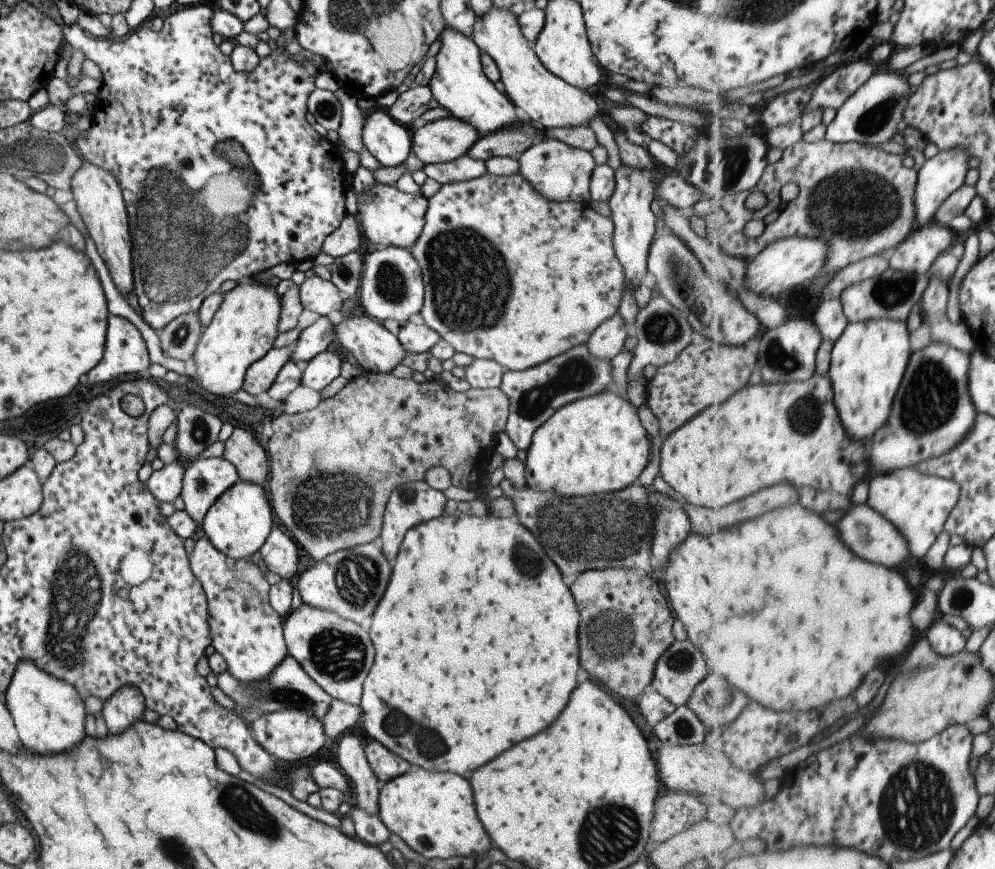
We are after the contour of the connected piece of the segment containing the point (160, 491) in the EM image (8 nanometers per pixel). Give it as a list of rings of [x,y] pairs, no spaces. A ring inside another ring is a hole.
[[[174,460],[160,470],[153,471],[144,485],[157,502],[173,502],[180,496],[183,473],[184,464]]]

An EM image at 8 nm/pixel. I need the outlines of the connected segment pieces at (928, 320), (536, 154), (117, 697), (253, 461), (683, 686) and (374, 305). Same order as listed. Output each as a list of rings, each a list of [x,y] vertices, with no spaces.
[[[939,276],[934,277],[920,302],[921,322],[930,331],[931,343],[949,343],[956,349],[971,353],[977,348],[972,332],[965,323],[949,321],[947,302],[949,286]]]
[[[542,136],[540,140],[520,152],[516,161],[518,173],[529,184],[551,202],[571,201],[588,202],[588,184],[594,163],[591,153],[582,148],[567,146],[567,144],[552,139],[549,136]]]
[[[125,685],[106,701],[102,701],[100,715],[108,733],[116,735],[126,731],[133,721],[141,719],[144,708],[144,698],[139,690]]]
[[[235,427],[223,443],[222,457],[230,462],[241,481],[261,484],[269,470],[266,451],[252,433]]]
[[[686,639],[683,642],[674,640],[654,664],[654,671],[650,680],[649,689],[662,694],[675,706],[685,705],[692,690],[699,681],[707,674],[703,657],[696,648]]]
[[[382,247],[363,258],[360,287],[357,297],[359,309],[377,322],[392,318],[398,323],[407,322],[411,314],[420,311],[424,299],[424,284],[417,262],[408,249]]]

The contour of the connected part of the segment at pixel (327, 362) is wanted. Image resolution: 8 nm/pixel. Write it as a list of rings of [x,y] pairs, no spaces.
[[[334,347],[325,349],[302,365],[300,384],[319,393],[331,380],[339,376],[341,362]]]

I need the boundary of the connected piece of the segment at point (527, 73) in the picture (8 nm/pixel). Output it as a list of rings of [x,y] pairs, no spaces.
[[[491,5],[483,14],[474,18],[470,37],[481,53],[493,59],[504,86],[503,93],[518,113],[541,129],[543,134],[557,127],[588,126],[588,120],[597,115],[597,106],[590,95],[563,82],[539,62],[531,42],[521,34],[516,16],[509,9]]]

